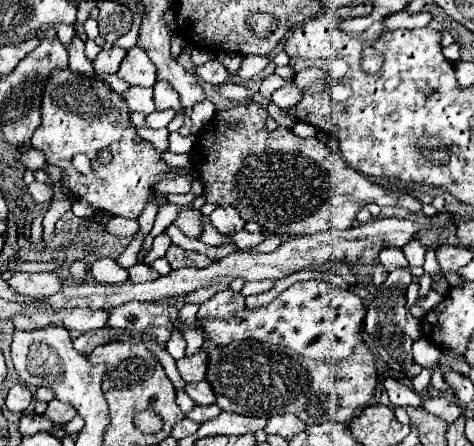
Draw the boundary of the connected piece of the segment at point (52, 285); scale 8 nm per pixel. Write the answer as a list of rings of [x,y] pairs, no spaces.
[[[16,272],[8,284],[26,296],[52,296],[58,294],[64,286],[64,280],[58,274],[26,274],[26,272]]]

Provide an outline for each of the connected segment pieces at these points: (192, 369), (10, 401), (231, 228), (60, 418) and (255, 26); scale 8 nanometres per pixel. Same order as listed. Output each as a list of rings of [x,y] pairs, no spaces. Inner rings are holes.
[[[198,352],[190,358],[178,360],[178,372],[182,374],[184,382],[206,380],[206,370],[208,370],[208,352]]]
[[[18,384],[18,386],[12,386],[10,392],[8,392],[8,398],[6,398],[6,406],[8,410],[12,412],[24,412],[32,402],[32,394],[26,386]]]
[[[218,206],[214,212],[212,212],[212,224],[214,228],[220,232],[220,234],[232,234],[232,232],[238,232],[244,228],[244,220],[240,216],[240,212],[232,206]]]
[[[52,400],[48,402],[48,410],[46,410],[46,416],[52,418],[54,422],[58,424],[64,424],[64,422],[70,422],[74,416],[76,416],[76,408],[70,406],[70,404],[64,404],[60,400]]]
[[[256,12],[248,18],[248,26],[258,38],[268,38],[276,30],[276,18],[266,12]]]

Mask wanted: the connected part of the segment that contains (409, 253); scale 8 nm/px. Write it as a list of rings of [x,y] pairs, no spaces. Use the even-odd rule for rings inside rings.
[[[413,239],[402,248],[409,264],[415,267],[423,266],[426,254],[426,247],[419,242],[418,239]]]

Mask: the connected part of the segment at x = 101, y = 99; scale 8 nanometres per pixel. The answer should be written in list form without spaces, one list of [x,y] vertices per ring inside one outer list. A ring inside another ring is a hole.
[[[70,68],[52,70],[44,86],[40,114],[42,114],[42,124],[40,128],[36,128],[34,136],[30,138],[30,144],[32,148],[40,150],[46,156],[48,164],[54,164],[64,172],[62,180],[74,198],[88,202],[90,206],[94,206],[104,214],[132,218],[132,220],[136,220],[142,214],[148,202],[154,202],[158,206],[168,204],[166,196],[156,194],[154,186],[168,174],[170,166],[162,160],[160,152],[156,152],[156,148],[148,140],[142,140],[136,134],[136,128],[130,122],[130,112],[126,102],[108,84],[84,74],[72,72]],[[102,148],[108,148],[114,154],[114,160],[108,166],[100,164],[96,158],[96,152]]]

